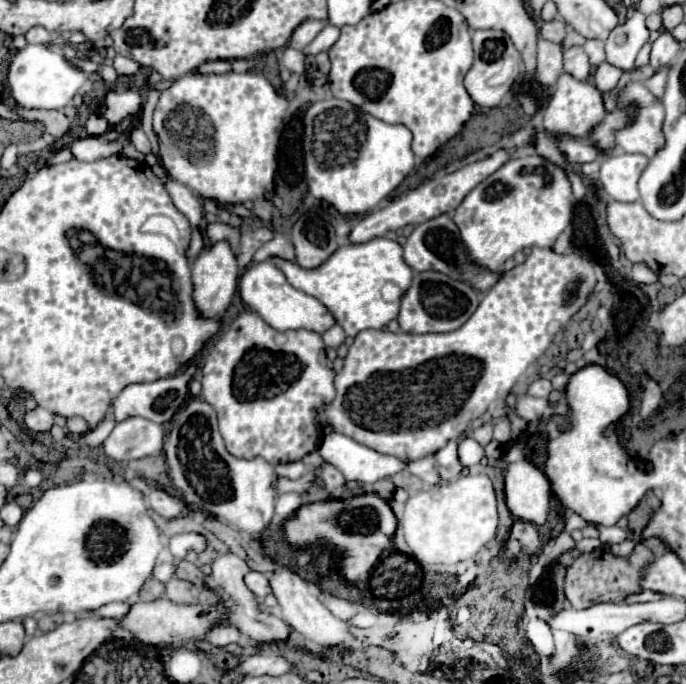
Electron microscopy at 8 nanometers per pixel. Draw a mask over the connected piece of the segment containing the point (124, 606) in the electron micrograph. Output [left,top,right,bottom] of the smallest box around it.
[86,603,130,617]

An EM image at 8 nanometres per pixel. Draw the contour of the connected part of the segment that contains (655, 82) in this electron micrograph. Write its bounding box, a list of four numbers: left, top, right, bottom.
[644,69,668,95]

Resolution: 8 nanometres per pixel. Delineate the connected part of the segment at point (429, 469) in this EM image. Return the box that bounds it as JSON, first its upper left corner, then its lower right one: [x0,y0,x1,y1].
[408,455,438,483]

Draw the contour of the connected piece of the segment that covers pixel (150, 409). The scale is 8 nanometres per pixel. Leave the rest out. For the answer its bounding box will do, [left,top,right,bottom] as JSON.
[114,375,188,423]

